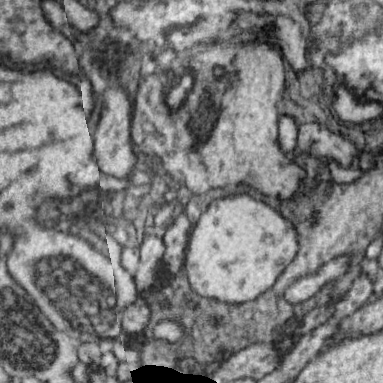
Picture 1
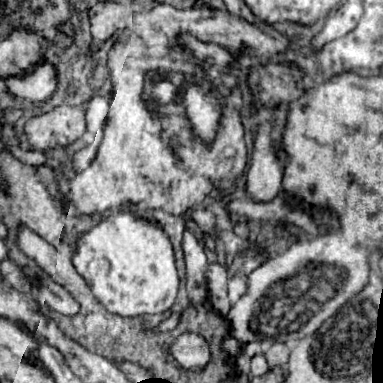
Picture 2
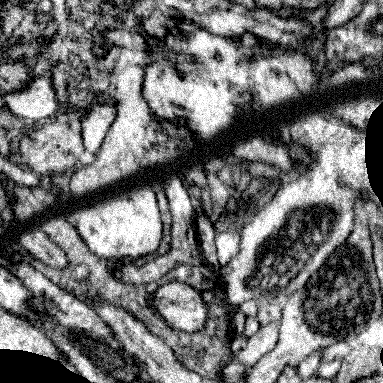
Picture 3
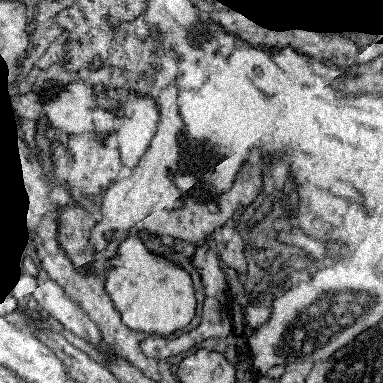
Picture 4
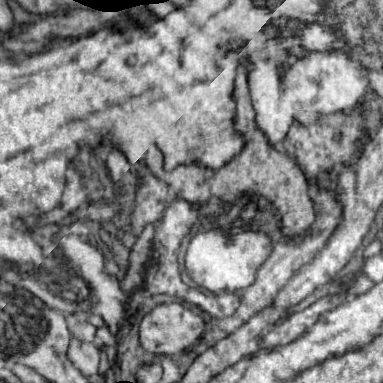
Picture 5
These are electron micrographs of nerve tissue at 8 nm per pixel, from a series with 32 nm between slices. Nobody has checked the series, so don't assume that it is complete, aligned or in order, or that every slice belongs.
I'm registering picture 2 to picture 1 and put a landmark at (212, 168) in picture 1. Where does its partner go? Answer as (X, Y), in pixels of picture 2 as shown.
(161, 187)

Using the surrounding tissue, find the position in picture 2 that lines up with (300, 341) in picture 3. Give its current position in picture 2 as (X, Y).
(309, 382)

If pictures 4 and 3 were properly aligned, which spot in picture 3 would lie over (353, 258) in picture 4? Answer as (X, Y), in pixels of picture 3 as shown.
(315, 168)

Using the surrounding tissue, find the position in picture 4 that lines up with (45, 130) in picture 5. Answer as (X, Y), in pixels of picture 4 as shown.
(319, 157)

